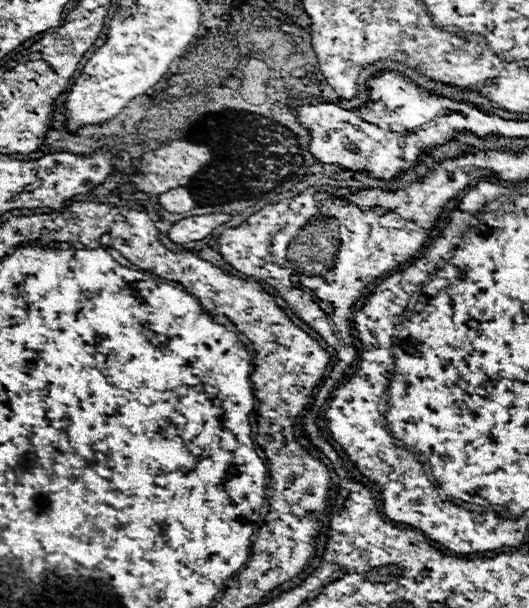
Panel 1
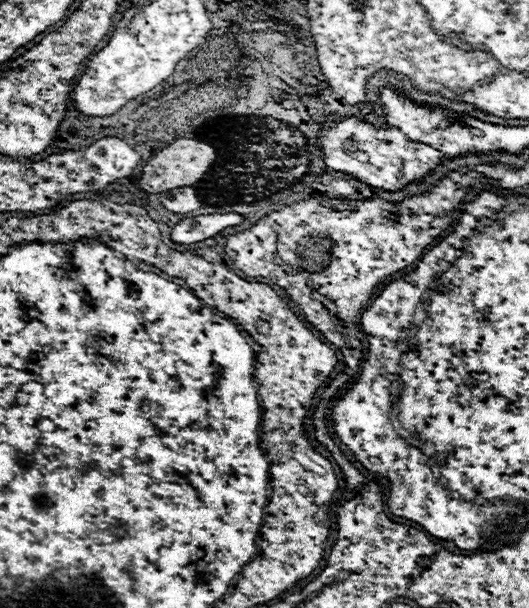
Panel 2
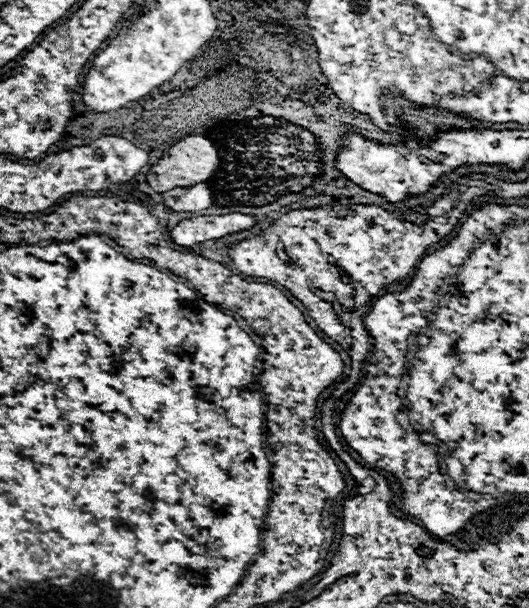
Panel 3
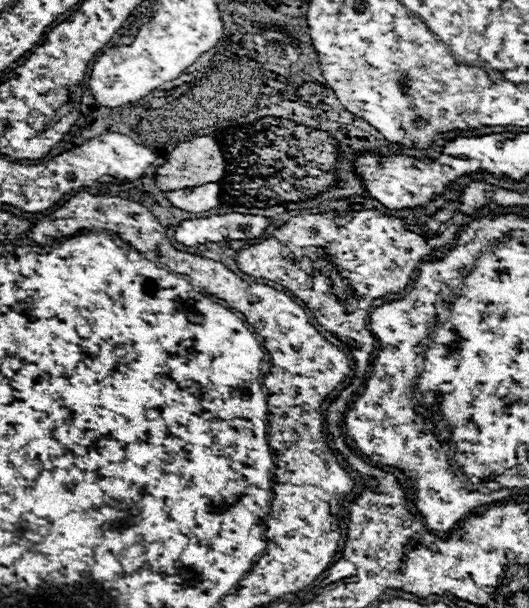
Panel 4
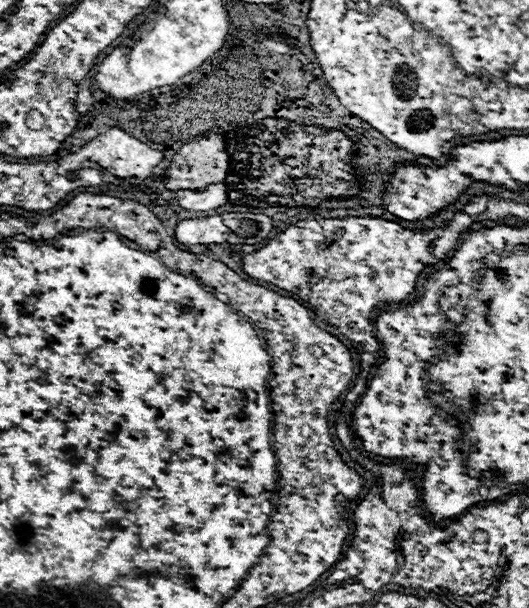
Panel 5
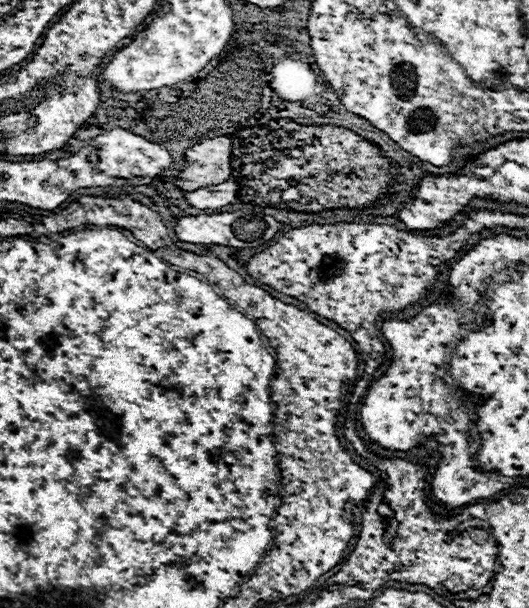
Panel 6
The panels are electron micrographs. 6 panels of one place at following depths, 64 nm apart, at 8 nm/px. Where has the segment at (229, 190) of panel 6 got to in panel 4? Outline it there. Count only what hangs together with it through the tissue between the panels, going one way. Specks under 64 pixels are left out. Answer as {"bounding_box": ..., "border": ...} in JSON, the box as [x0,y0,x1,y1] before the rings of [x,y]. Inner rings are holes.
{"bounding_box":[168,184,220,212],"border":[[[202,184],[198,188],[186,190],[172,190],[168,192],[168,200],[186,212],[204,212],[216,208],[220,204],[220,186],[218,184]]]}

